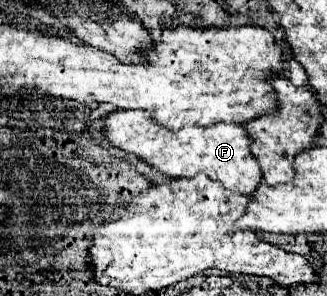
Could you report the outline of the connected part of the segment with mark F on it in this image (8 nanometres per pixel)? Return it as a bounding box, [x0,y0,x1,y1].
[106,109,262,195]

